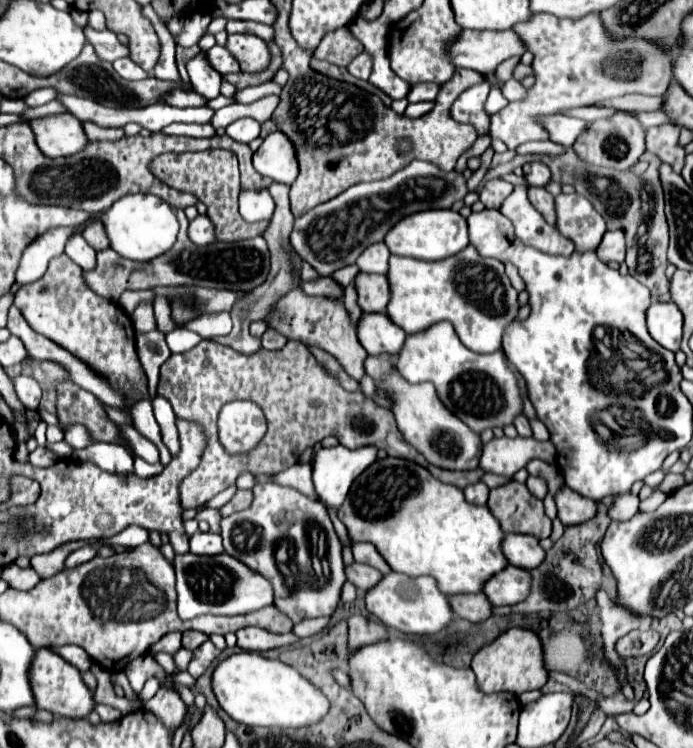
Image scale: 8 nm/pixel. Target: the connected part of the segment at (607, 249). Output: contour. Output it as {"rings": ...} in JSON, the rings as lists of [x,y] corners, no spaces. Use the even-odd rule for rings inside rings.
{"rings":[[[606,232],[598,250],[596,250],[598,258],[602,262],[624,262],[624,234],[622,232]]]}

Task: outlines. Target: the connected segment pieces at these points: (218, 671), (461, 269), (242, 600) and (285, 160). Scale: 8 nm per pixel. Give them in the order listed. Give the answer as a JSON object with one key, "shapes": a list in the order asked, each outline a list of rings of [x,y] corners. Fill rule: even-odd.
{"shapes":[[[[238,652],[222,660],[212,672],[212,692],[220,708],[244,726],[300,728],[318,722],[328,712],[328,700],[292,666],[268,660],[258,652]]],[[[472,246],[438,262],[390,256],[386,278],[390,284],[388,318],[406,334],[416,334],[440,320],[448,320],[464,346],[490,354],[500,350],[502,332],[518,314],[518,292],[508,282],[504,264],[494,258],[482,258]]],[[[176,554],[174,560],[176,570],[176,590],[180,596],[178,612],[180,618],[190,620],[202,614],[222,614],[222,616],[238,616],[260,610],[272,604],[272,586],[260,578],[260,574],[252,574],[246,570],[242,562],[228,554],[220,556],[196,556],[196,554]]],[[[280,130],[264,138],[262,146],[254,152],[254,168],[282,184],[292,184],[298,176],[298,160],[294,144]]]]}

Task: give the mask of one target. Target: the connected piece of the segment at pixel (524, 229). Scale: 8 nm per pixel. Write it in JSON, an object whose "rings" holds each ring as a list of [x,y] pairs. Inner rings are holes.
{"rings":[[[516,186],[514,192],[502,202],[500,212],[512,220],[516,236],[546,254],[570,256],[574,252],[572,242],[568,242],[554,226],[546,224],[542,214],[528,202],[526,186]]]}

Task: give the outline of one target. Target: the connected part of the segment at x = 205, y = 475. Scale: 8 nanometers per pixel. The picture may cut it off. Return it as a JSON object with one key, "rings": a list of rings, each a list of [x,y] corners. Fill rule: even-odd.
{"rings":[[[202,340],[190,352],[172,354],[162,364],[156,394],[172,404],[176,418],[196,422],[206,432],[206,448],[200,456],[200,464],[180,486],[184,508],[198,508],[206,504],[218,492],[234,486],[242,472],[276,474],[290,468],[306,448],[316,446],[326,436],[336,436],[346,448],[360,448],[368,444],[378,446],[386,450],[388,456],[412,460],[428,468],[440,482],[458,488],[476,484],[486,474],[482,468],[470,472],[450,472],[428,464],[422,454],[408,446],[408,442],[402,442],[402,434],[396,430],[396,422],[388,408],[378,406],[364,394],[346,392],[338,386],[336,378],[328,376],[326,370],[310,356],[308,348],[294,340],[288,340],[282,350],[270,352],[260,348],[250,356],[240,354],[230,346]],[[234,400],[250,400],[258,404],[268,420],[268,432],[260,446],[242,456],[224,454],[224,448],[216,438],[218,412],[224,404]]]}

